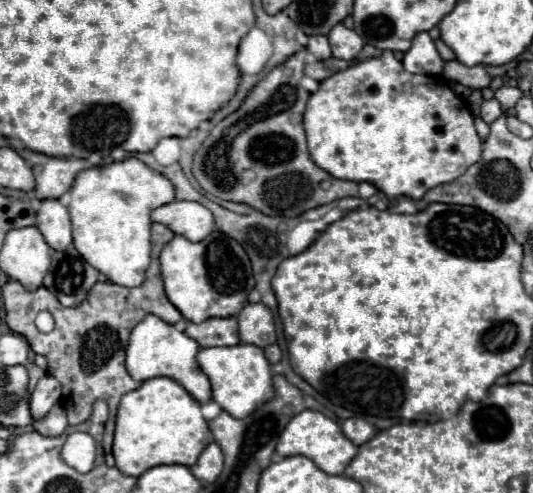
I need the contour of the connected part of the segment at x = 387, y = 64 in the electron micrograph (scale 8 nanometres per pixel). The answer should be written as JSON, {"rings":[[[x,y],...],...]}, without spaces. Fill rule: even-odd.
{"rings":[[[386,50],[380,58],[370,58],[364,62],[358,62],[342,72],[336,72],[334,76],[326,78],[320,82],[320,88],[310,96],[308,104],[306,104],[306,112],[304,112],[304,130],[308,136],[308,150],[312,160],[326,170],[328,174],[332,174],[334,178],[342,178],[342,180],[352,180],[352,182],[370,182],[374,184],[378,190],[382,190],[386,194],[388,200],[398,200],[400,196],[408,196],[414,200],[420,200],[430,188],[438,186],[438,184],[446,184],[446,182],[454,182],[458,176],[462,176],[468,166],[476,164],[482,156],[482,140],[476,134],[474,128],[474,118],[466,106],[466,102],[462,98],[458,98],[442,80],[438,80],[436,76],[424,76],[424,74],[410,74],[402,68],[402,62],[394,58],[394,54],[390,50]]]}

